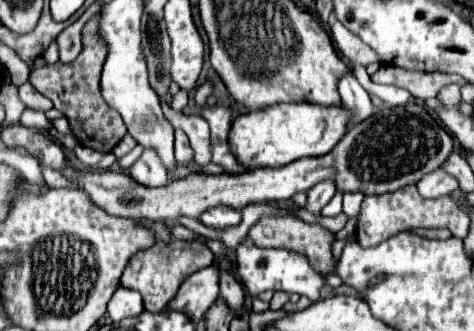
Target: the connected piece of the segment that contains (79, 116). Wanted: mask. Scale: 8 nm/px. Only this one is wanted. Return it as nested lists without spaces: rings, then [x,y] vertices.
[[[95,16],[93,20],[89,20],[85,24],[83,52],[73,62],[69,62],[69,64],[57,62],[47,68],[37,68],[31,72],[29,82],[33,84],[35,90],[39,90],[43,96],[47,96],[57,110],[61,110],[65,114],[75,138],[83,146],[95,148],[99,152],[111,152],[113,146],[127,134],[127,130],[121,120],[121,114],[115,108],[111,108],[101,96],[99,76],[101,76],[105,50],[103,50],[103,42],[99,42],[99,38],[95,38],[95,22],[97,20],[99,20],[99,16]]]

